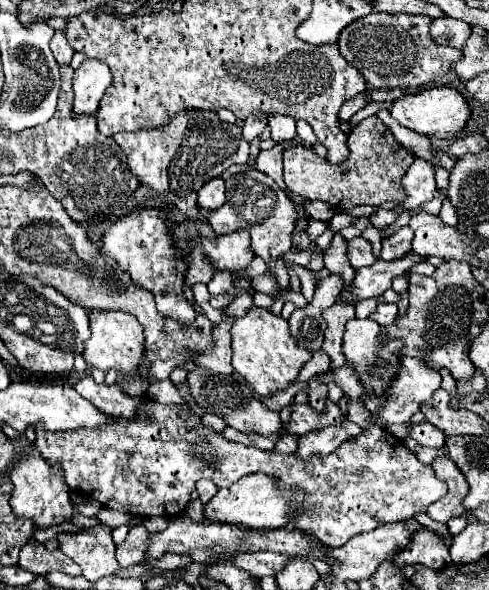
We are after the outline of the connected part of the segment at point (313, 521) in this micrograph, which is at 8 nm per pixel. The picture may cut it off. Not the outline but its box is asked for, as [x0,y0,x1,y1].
[35,400,447,548]

